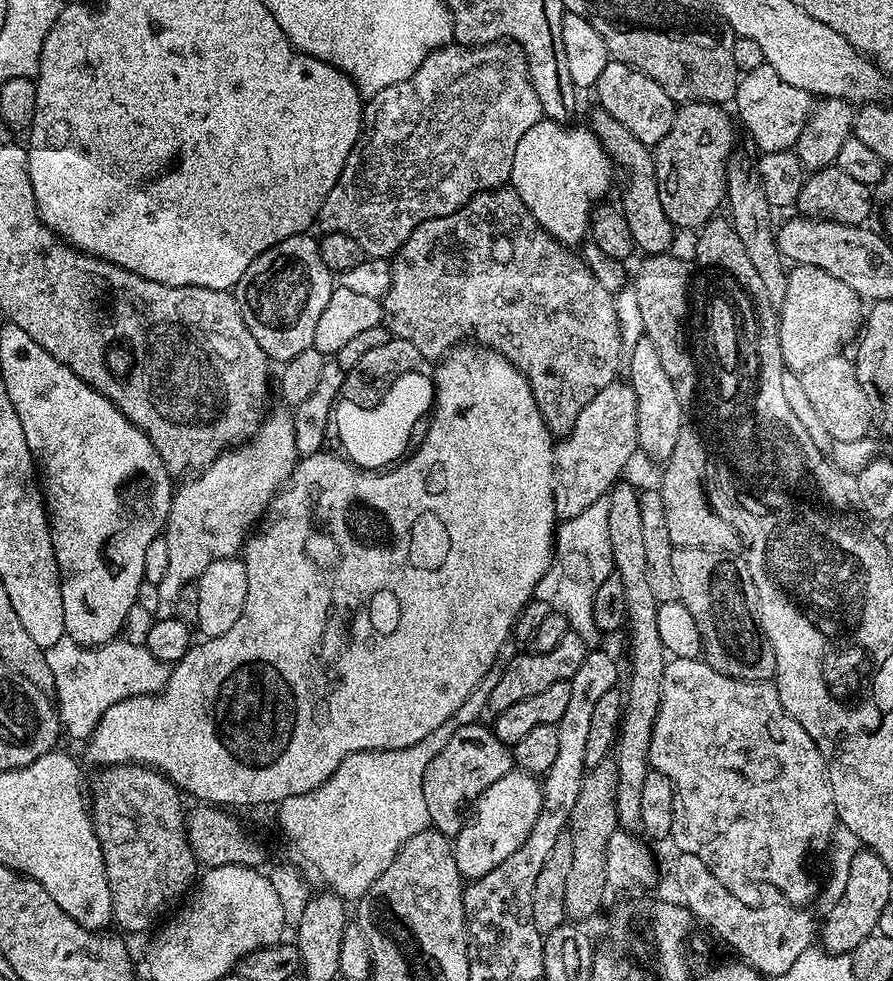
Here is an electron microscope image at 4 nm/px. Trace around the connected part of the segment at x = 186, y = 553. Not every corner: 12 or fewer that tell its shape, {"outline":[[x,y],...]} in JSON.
{"outline":[[287,407],[175,489],[159,615],[241,555],[298,459]]}

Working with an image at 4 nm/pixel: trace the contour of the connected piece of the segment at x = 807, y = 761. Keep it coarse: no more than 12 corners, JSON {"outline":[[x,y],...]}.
{"outline":[[664,665],[648,762],[722,886],[812,896],[838,827],[775,683]]}

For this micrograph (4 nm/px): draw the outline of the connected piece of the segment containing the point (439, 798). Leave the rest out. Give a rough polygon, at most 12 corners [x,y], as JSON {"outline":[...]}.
{"outline":[[462,725],[422,778],[431,827],[454,838],[467,809],[513,771],[491,727]]}

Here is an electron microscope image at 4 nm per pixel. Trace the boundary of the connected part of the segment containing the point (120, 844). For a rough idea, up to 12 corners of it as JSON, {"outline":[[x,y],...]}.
{"outline":[[126,763],[90,784],[115,927],[198,880],[182,793]]}

